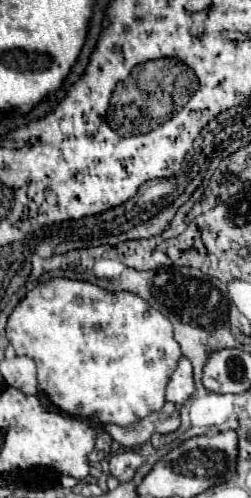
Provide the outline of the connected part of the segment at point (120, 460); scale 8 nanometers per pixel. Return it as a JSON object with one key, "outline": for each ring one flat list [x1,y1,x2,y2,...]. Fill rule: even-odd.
{"outline":[[123,450,123,452,117,452,113,456,109,456,109,466,111,466,111,474,119,480,119,482,125,482,125,480,131,480,135,470,145,462,145,458,135,452,135,450]]}

